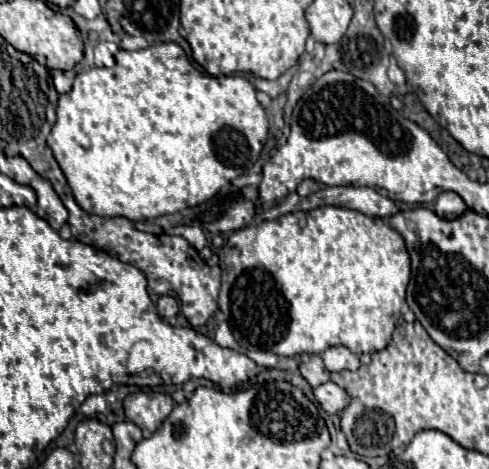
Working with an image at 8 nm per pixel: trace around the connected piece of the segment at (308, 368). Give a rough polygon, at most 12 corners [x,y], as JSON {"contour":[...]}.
{"contour":[[319,355],[305,359],[299,373],[311,387],[331,381]]}

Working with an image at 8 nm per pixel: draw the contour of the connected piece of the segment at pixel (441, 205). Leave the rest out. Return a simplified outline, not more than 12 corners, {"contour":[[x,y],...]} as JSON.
{"contour":[[443,191],[435,203],[437,217],[457,219],[467,205],[455,191]]}

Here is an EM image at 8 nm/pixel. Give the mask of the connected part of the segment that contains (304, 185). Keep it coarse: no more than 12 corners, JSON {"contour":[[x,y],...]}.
{"contour":[[305,179],[296,191],[301,197],[308,197],[320,185],[312,179]]}

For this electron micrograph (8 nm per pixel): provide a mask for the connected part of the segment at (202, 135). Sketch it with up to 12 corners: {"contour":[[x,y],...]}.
{"contour":[[119,49],[47,143],[83,211],[211,199],[267,141],[255,87]]}

